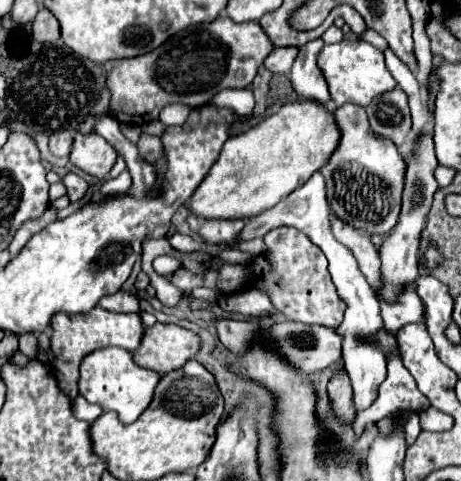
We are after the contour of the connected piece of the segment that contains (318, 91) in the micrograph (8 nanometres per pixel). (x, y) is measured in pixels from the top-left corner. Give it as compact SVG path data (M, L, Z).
M314 39L300 49L300 55L290 71L290 83L300 99L310 99L320 103L322 107L328 107L330 103L328 85L316 65L316 55L322 49L322 45L324 45L322 39Z

